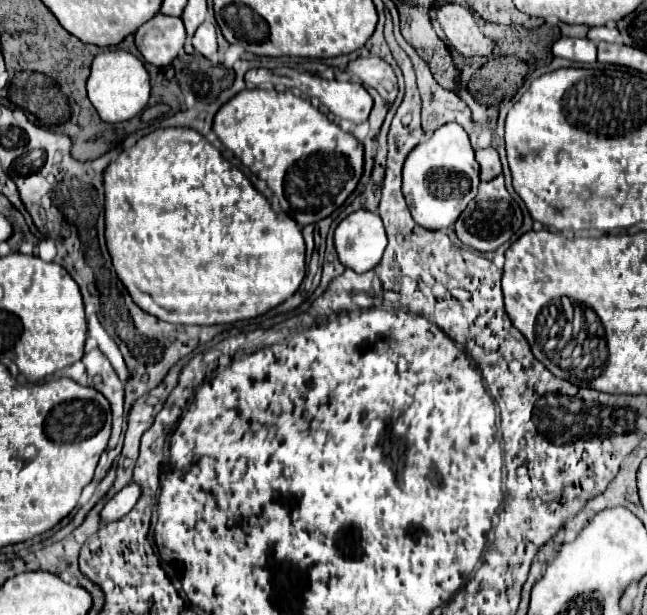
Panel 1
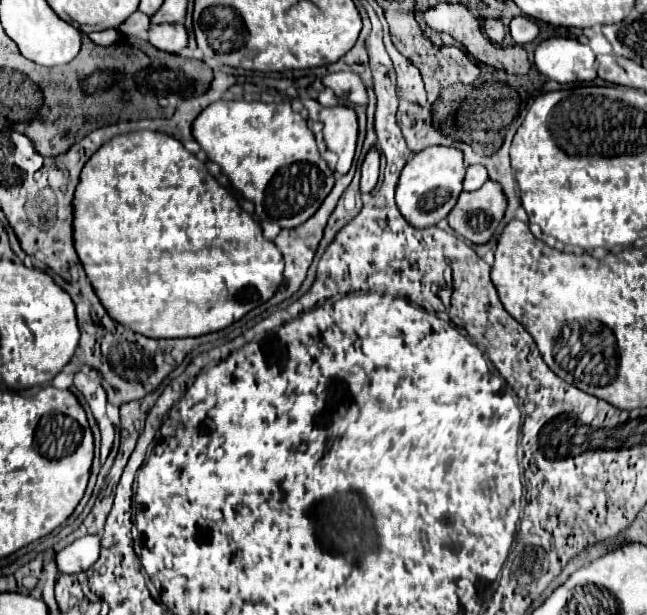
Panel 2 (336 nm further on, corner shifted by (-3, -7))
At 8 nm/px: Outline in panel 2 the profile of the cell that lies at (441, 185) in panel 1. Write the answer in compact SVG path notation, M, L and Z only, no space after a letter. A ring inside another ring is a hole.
M431 146L425 152L413 154L413 158L405 164L401 172L395 192L395 200L403 218L415 228L427 228L443 220L453 210L457 196L461 194L463 176L465 176L463 152L457 148Z

